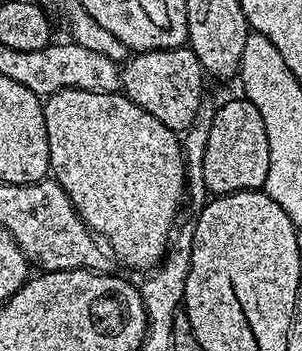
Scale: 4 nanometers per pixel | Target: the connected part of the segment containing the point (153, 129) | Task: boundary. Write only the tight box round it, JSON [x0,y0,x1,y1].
[43,89,186,271]

